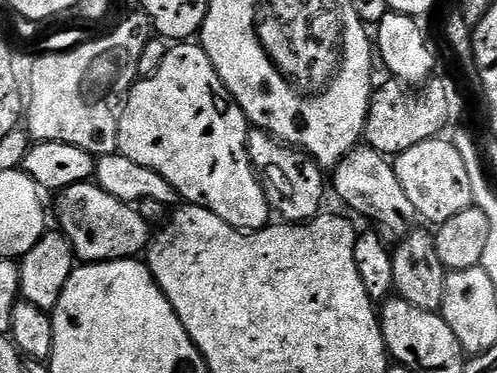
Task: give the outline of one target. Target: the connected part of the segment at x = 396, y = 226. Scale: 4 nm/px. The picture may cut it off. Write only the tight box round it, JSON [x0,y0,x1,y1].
[332,148,416,236]

